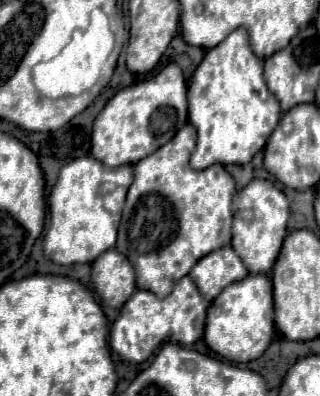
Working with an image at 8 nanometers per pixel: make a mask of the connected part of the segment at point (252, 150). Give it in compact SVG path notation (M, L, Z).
M244 27L232 31L204 55L188 87L188 119L198 131L196 149L190 157L192 169L206 169L214 163L244 165L266 145L280 121L280 103L268 91L262 67L264 61L252 53Z

